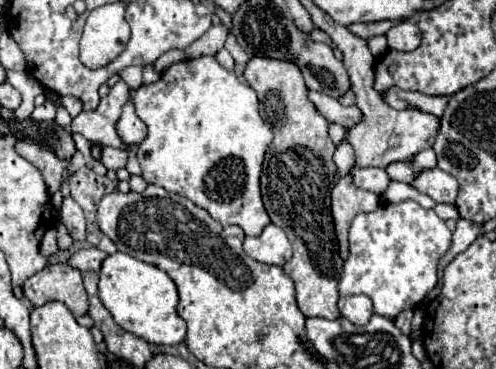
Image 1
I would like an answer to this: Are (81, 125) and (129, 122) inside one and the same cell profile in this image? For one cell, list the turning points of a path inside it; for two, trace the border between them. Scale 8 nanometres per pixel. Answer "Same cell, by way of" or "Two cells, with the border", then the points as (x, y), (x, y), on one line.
Two cells, with the border (128, 147), (119, 138), (115, 124), (121, 117), (125, 102), (130, 99)

